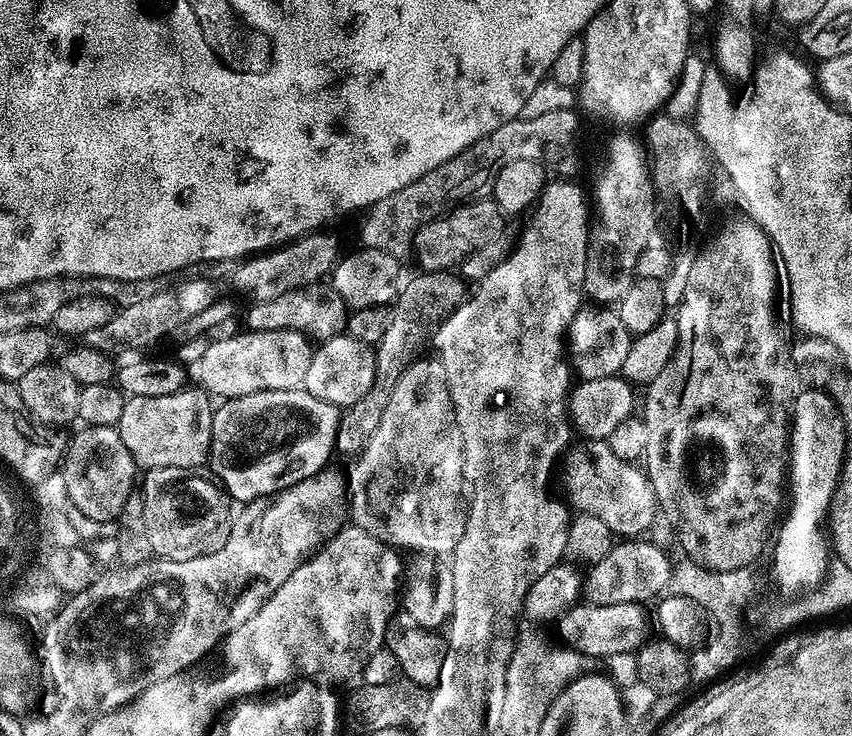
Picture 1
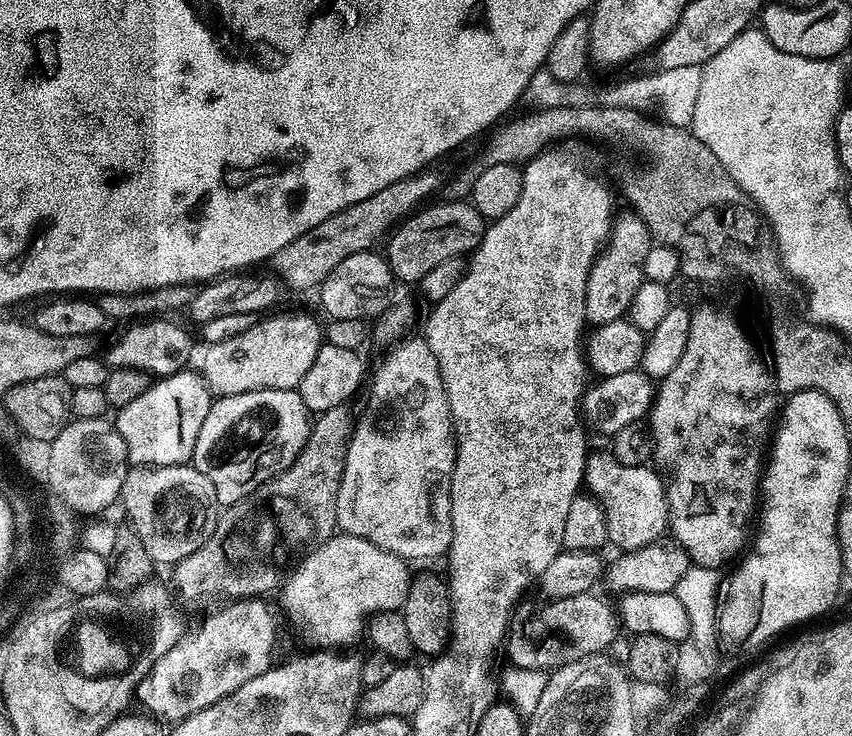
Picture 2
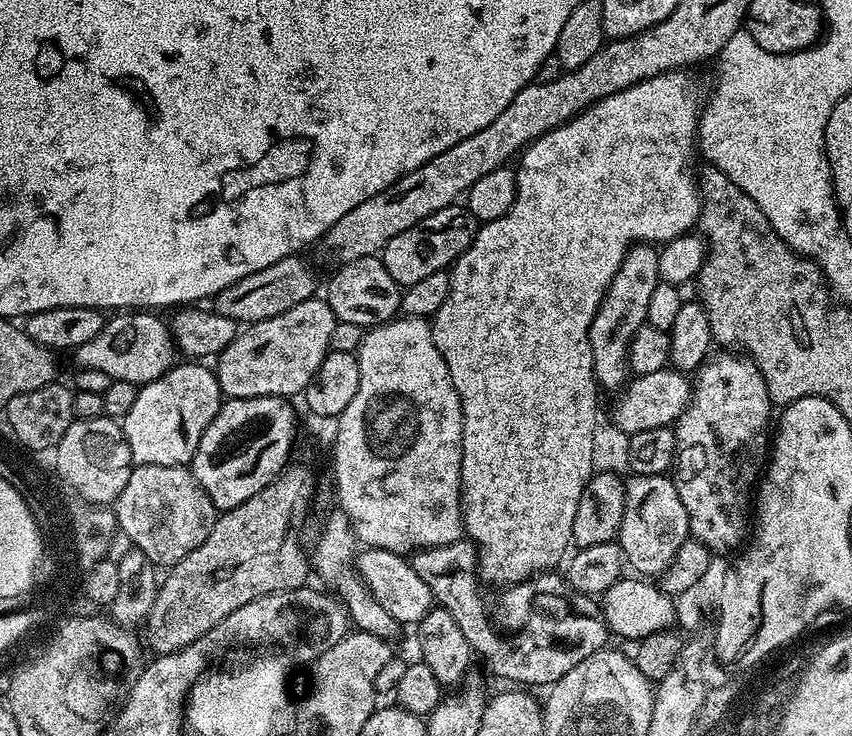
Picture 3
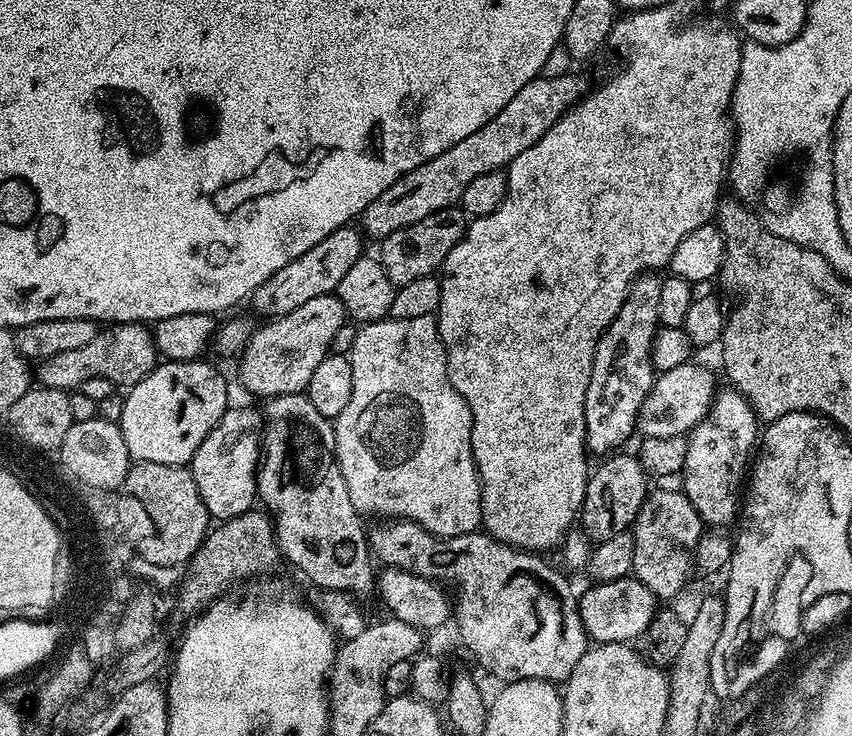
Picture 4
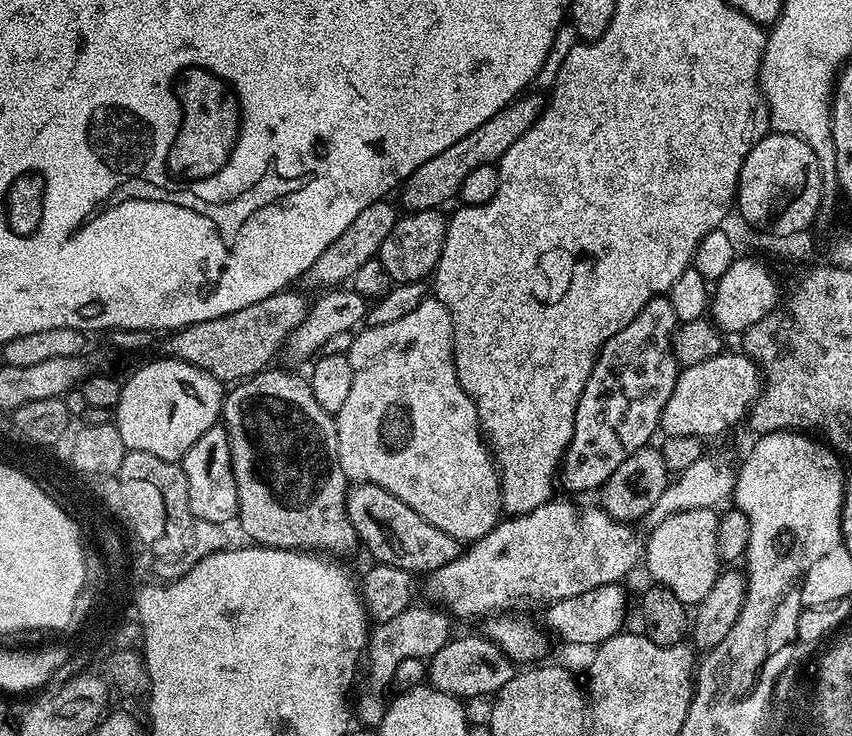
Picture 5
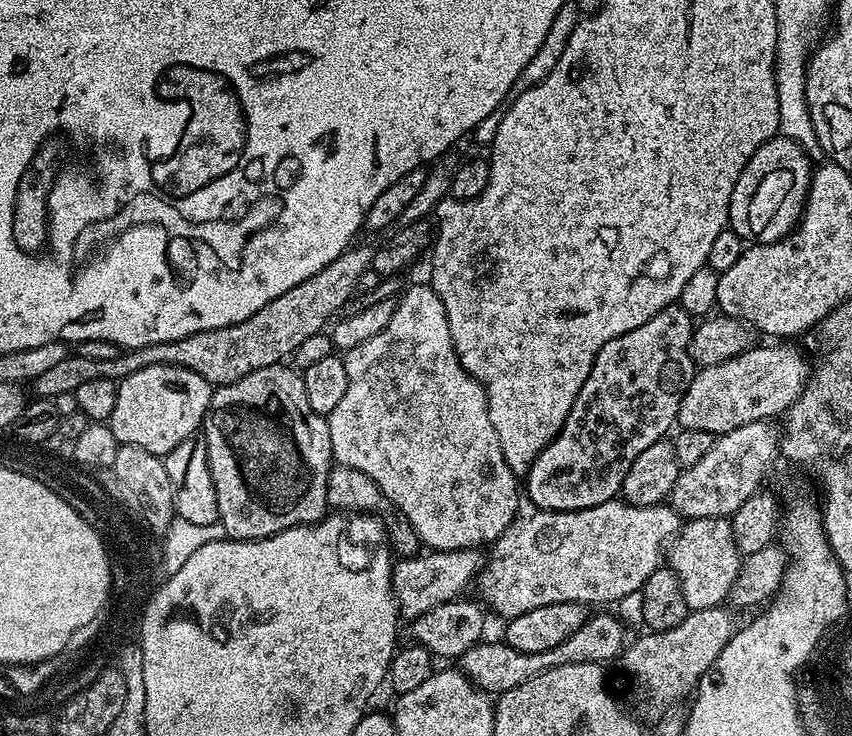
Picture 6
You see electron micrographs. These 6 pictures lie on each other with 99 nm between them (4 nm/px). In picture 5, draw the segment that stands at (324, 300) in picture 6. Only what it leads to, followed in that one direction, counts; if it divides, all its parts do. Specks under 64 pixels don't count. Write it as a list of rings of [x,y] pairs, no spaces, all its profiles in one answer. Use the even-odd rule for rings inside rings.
[[[287,288],[253,305],[244,306],[233,314],[181,328],[165,339],[167,342],[162,346],[163,353],[171,359],[182,360],[202,369],[221,382],[230,384],[249,379],[269,365],[267,363],[278,348],[283,347],[288,336],[308,314],[309,301],[292,291]]]

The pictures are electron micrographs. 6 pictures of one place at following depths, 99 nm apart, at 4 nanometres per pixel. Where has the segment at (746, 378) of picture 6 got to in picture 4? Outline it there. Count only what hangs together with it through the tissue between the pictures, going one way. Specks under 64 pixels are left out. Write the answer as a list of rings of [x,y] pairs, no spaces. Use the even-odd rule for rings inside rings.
[[[697,362],[674,366],[674,370],[659,373],[653,379],[648,397],[638,413],[638,432],[641,437],[670,438],[683,436],[692,431],[707,414],[712,398],[718,391],[716,380]]]

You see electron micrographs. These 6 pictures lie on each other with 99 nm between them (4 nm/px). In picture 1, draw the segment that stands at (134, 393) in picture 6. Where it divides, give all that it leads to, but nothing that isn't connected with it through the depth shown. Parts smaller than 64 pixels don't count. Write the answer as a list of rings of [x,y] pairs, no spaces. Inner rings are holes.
[[[188,386],[183,391],[161,397],[136,397],[125,399],[122,418],[118,425],[122,442],[141,469],[150,468],[190,468],[199,469],[200,463],[208,460],[208,447],[212,441],[212,414],[209,393]]]

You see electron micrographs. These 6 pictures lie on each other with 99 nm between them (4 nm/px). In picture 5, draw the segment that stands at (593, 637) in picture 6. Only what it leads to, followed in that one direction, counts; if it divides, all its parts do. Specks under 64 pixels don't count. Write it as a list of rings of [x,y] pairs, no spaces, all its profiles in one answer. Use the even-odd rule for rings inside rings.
[[[453,635],[438,650],[438,654],[427,657],[426,680],[431,687],[442,690],[442,694],[459,696],[488,696],[498,694],[514,675],[514,661],[505,654],[487,635]]]

